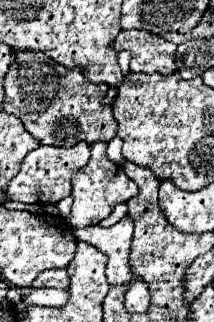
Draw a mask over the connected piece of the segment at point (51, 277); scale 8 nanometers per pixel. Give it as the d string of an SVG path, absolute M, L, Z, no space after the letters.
M67 269L61 271L45 271L37 275L37 279L31 283L31 287L59 287L59 289L69 289L69 275Z

